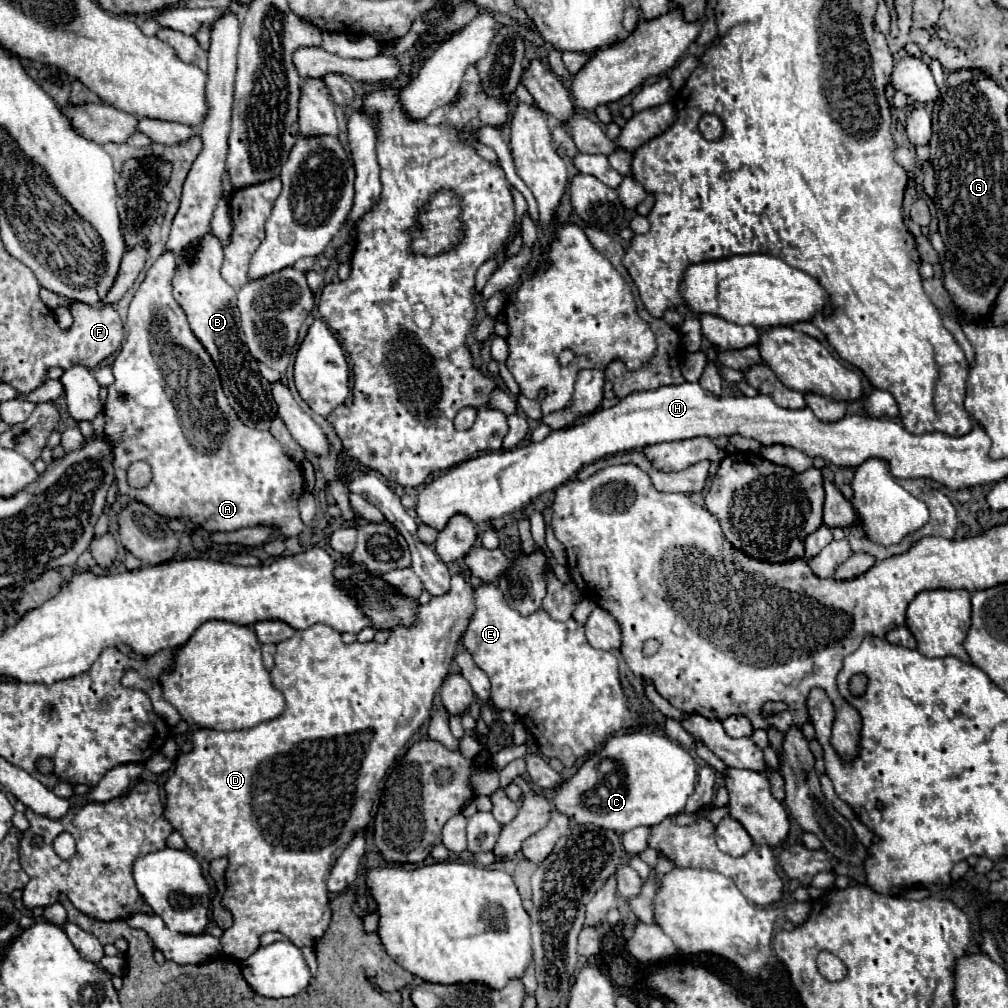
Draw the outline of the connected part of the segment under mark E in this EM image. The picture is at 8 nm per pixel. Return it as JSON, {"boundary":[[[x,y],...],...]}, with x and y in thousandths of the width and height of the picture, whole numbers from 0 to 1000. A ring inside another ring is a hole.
{"boundary":[[[478,579],[470,587],[472,609],[458,633],[470,659],[486,673],[488,698],[494,704],[508,704],[514,708],[522,724],[528,726],[534,744],[542,752],[554,752],[562,762],[569,760],[573,752],[593,744],[609,726],[629,718],[629,706],[623,702],[619,683],[613,671],[613,655],[607,647],[591,645],[579,631],[579,621],[571,615],[554,617],[540,605],[526,611],[516,611],[504,603],[492,579]]]}

